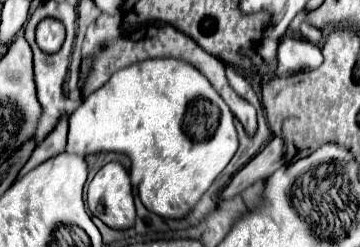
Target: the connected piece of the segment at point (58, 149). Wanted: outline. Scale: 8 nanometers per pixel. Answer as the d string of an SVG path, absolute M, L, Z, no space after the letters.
M61 118L59 124L55 126L55 130L33 150L31 158L29 158L27 164L21 168L17 180L19 180L21 176L25 176L29 170L33 170L35 166L43 164L45 160L49 160L49 158L53 158L53 156L65 152L65 144L67 144L67 118Z

